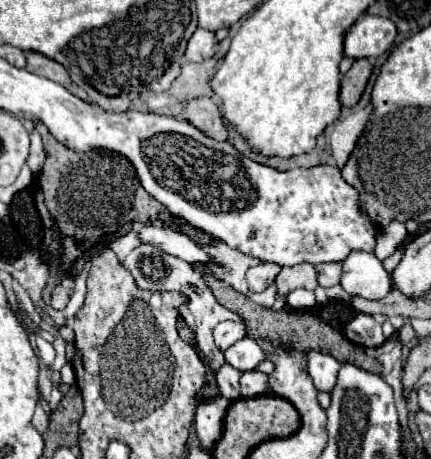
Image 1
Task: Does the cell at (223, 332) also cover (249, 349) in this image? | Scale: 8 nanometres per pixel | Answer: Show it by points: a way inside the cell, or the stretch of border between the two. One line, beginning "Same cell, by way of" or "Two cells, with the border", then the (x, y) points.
Two cells, with the border (222, 351), (227, 350), (227, 348), (233, 346), (235, 342), (238, 342), (239, 340), (242, 340), (243, 338), (245, 338), (245, 336), (247, 336)

